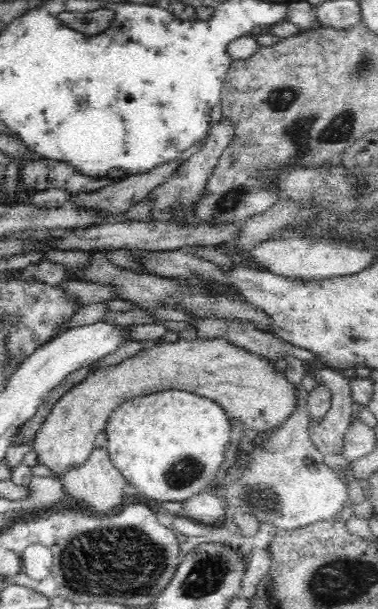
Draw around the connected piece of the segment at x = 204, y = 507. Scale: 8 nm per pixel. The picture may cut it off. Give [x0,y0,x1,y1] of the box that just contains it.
[182,489,227,526]

